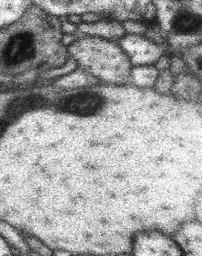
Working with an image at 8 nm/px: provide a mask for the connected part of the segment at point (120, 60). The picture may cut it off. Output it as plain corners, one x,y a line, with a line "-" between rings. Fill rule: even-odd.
81,35
80,39
70,43
68,53
76,60
78,69
100,79
100,83
118,86
130,82
131,64
128,55
112,40

